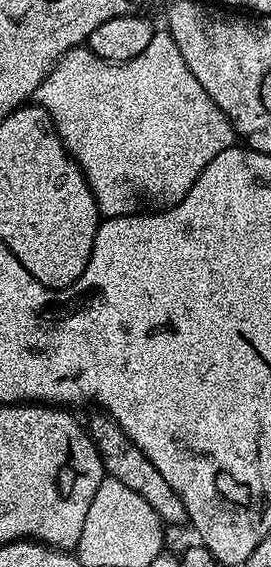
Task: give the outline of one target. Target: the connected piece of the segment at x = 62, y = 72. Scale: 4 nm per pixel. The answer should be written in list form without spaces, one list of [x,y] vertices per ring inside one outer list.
[[[166,31],[155,32],[153,39],[149,39],[149,47],[145,47],[145,51],[141,51],[141,55],[137,55],[137,59],[128,61],[106,61],[93,55],[86,47],[70,49],[52,67],[51,74],[43,80],[41,87],[37,87],[34,100],[55,122],[64,147],[70,153],[71,160],[79,164],[79,170],[85,175],[95,196],[100,214],[104,218],[129,217],[132,213],[140,212],[146,206],[143,205],[146,201],[151,204],[148,205],[151,207],[160,206],[157,204],[161,199],[164,201],[161,204],[167,207],[177,204],[181,199],[185,199],[185,195],[191,190],[193,183],[201,175],[201,171],[205,167],[209,167],[209,163],[213,163],[213,159],[217,159],[217,155],[221,155],[221,151],[230,149],[237,141],[237,134],[231,125],[231,120],[215,106],[213,99],[209,99],[209,95],[205,95],[205,87],[201,87],[201,83],[197,83],[197,79],[193,79],[193,71],[189,71],[189,67],[185,67],[185,59],[181,59],[181,51],[177,48],[177,43],[173,43],[173,35]]]

